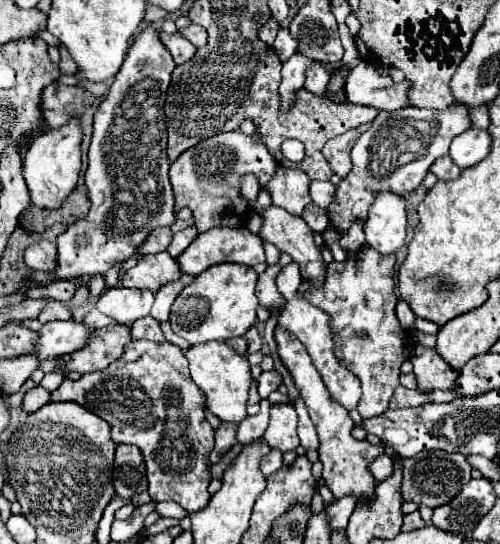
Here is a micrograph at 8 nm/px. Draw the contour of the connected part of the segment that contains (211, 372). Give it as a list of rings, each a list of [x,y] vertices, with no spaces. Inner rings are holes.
[[[217,340],[191,346],[185,352],[185,356],[189,358],[189,370],[191,370],[193,382],[205,394],[207,412],[215,414],[221,422],[241,424],[241,420],[247,418],[247,398],[249,398],[249,388],[253,382],[251,366],[247,358],[239,356],[225,342],[217,342]]]

